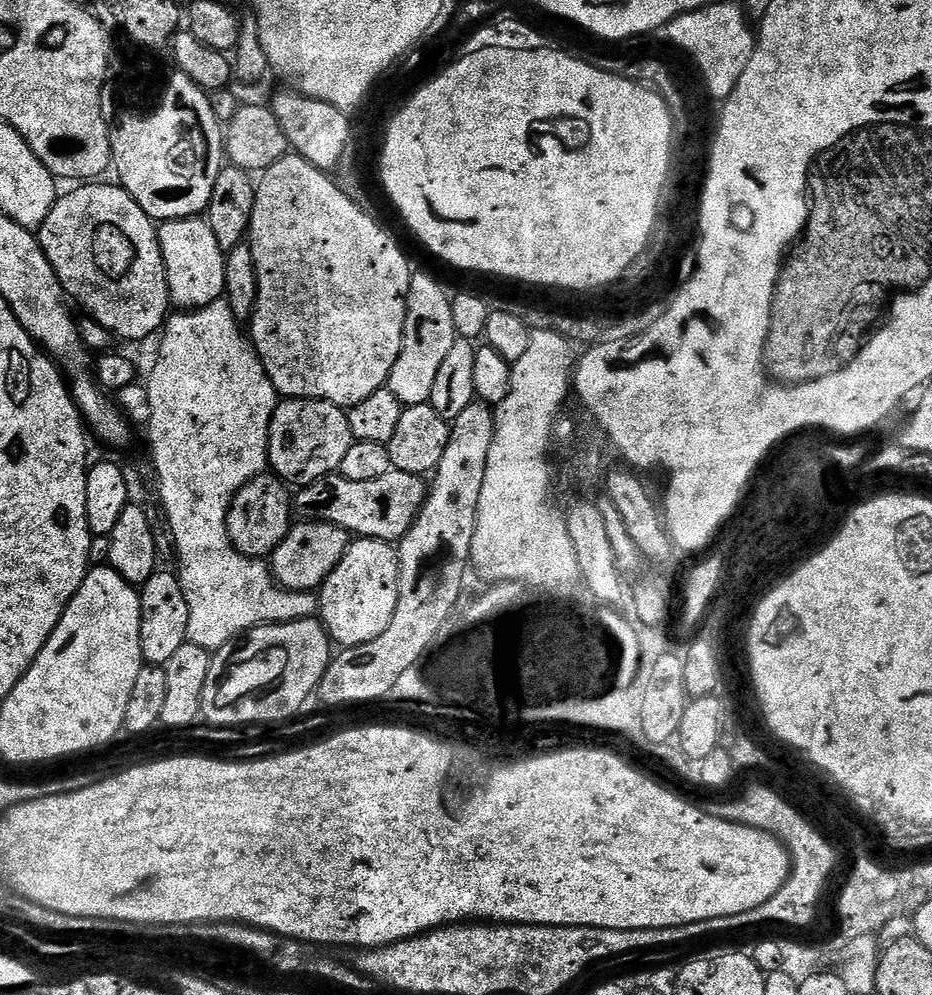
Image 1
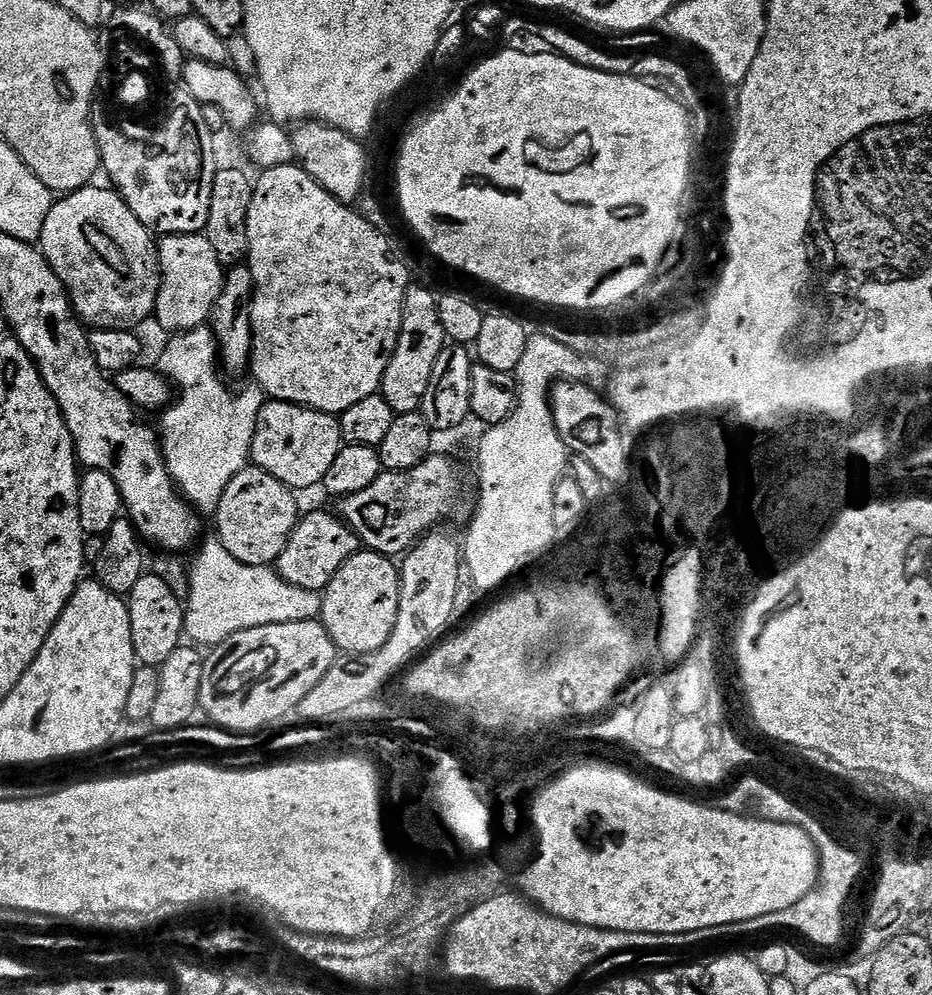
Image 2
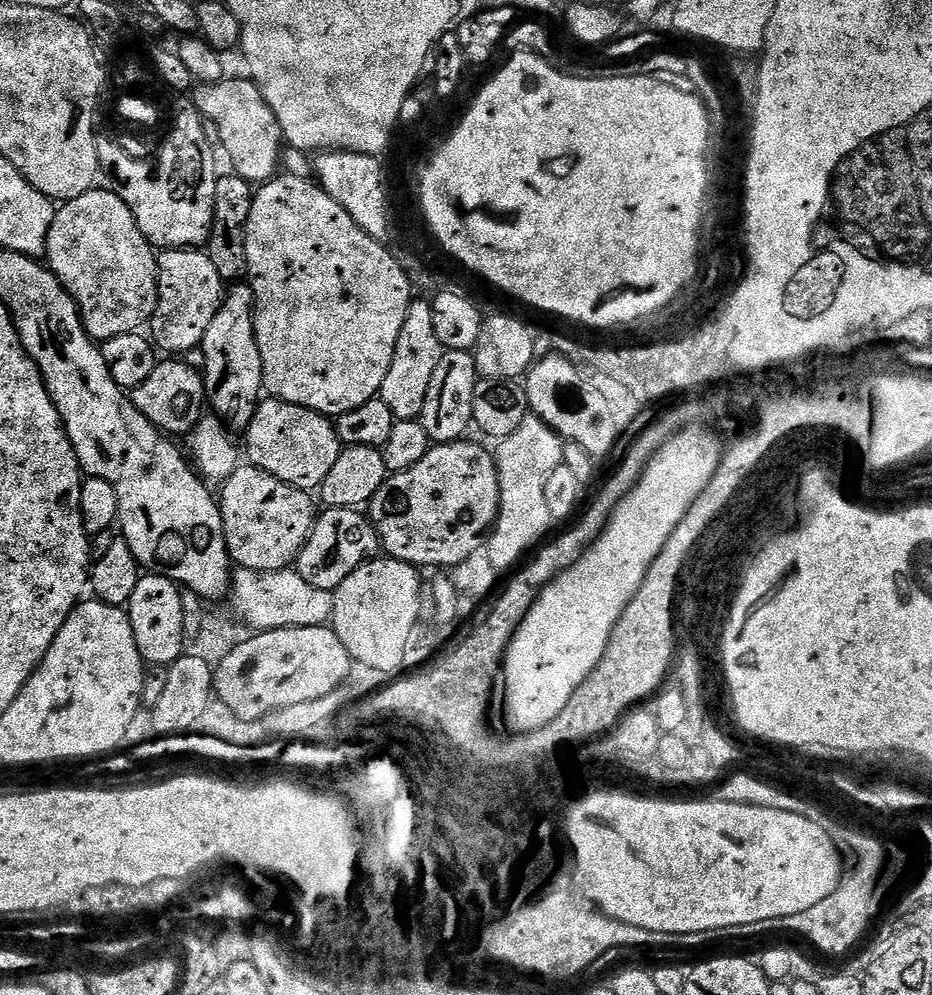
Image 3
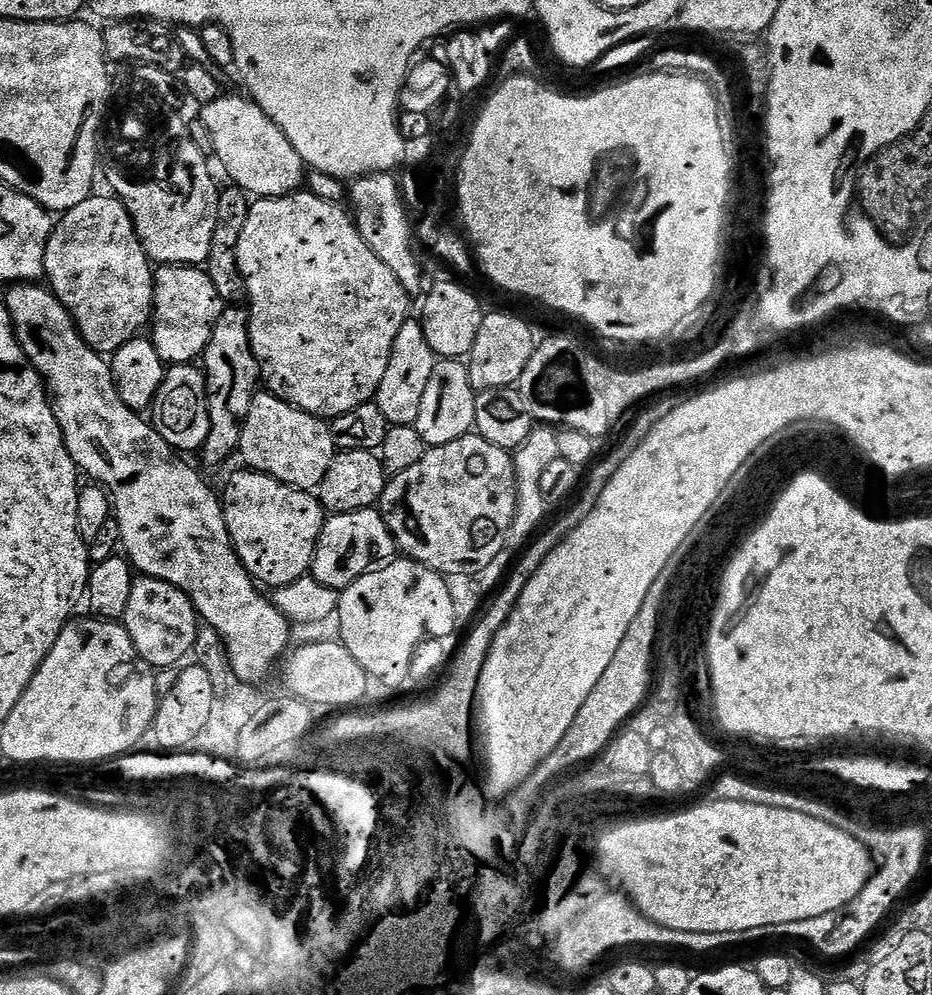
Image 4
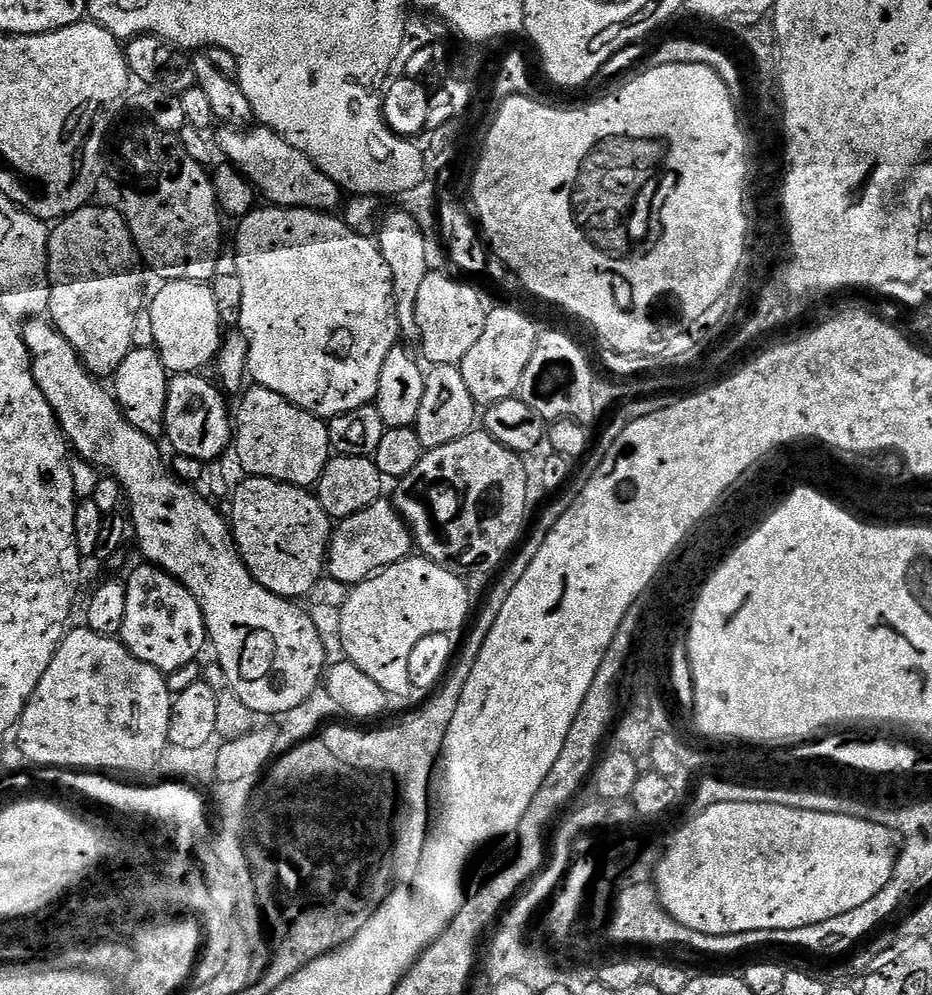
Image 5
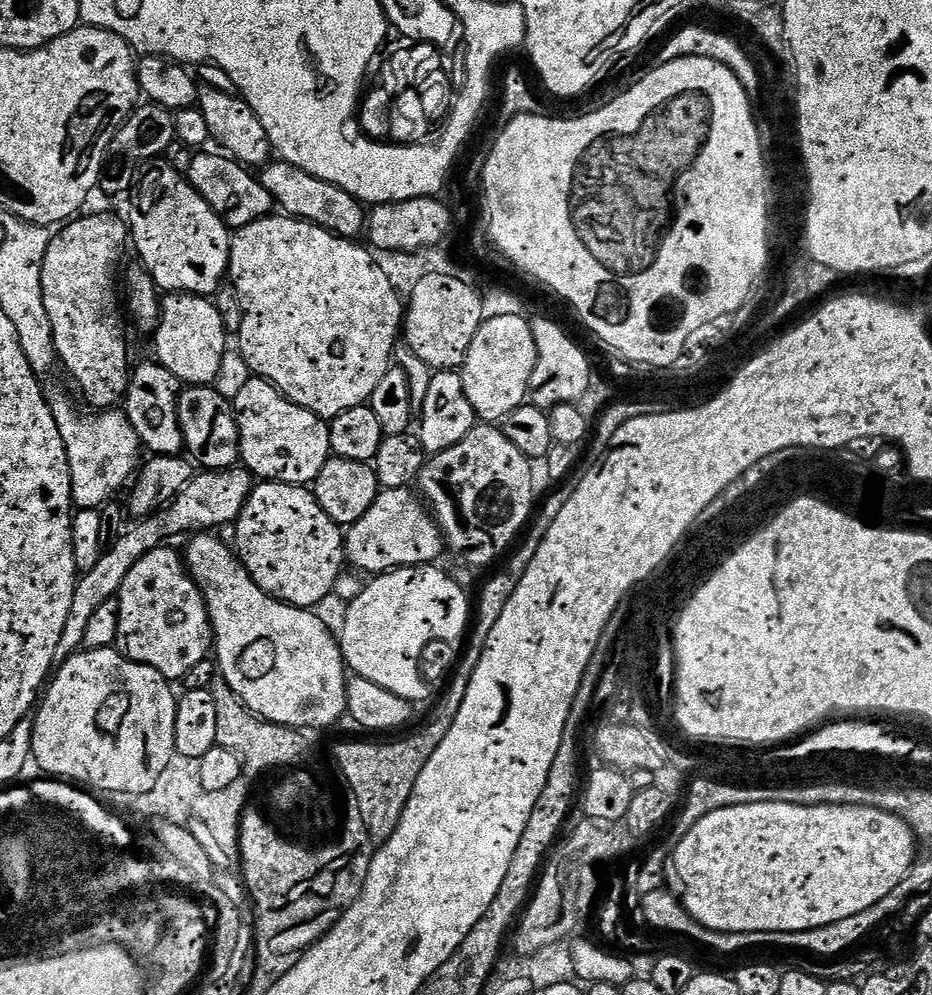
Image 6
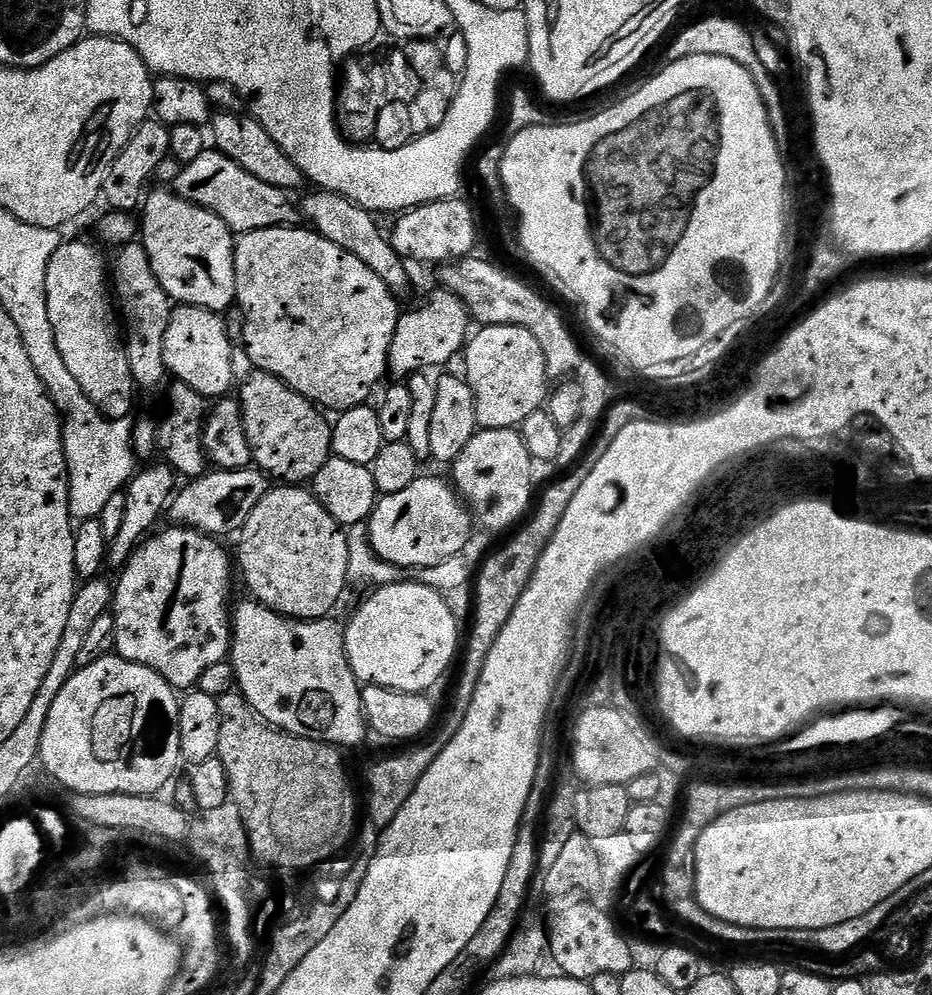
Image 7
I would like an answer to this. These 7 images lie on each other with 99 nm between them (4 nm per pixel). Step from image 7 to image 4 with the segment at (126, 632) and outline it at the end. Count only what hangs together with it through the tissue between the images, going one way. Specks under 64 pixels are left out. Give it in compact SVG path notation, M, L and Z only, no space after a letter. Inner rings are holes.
M141 575L133 579L130 602L122 621L134 642L134 650L154 670L175 668L184 655L193 651L198 629L198 613L190 597L153 576Z

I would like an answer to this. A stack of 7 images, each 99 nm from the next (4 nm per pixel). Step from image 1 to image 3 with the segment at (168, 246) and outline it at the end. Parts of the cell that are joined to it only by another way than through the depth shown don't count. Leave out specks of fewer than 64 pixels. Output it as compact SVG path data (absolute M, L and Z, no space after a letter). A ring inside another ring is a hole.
M170 248L161 251L156 258L158 270L158 302L150 321L151 339L155 347L164 354L182 354L191 348L199 349L210 327L210 322L218 313L221 301L226 295L226 283L219 276L217 267L211 262L207 251L198 248Z

